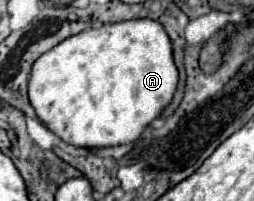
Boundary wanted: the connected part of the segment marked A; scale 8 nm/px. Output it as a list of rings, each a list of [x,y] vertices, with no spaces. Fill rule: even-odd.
[[[134,19],[106,23],[100,29],[88,29],[46,51],[34,65],[28,81],[28,97],[38,119],[62,141],[76,147],[112,147],[134,143],[144,129],[172,101],[178,85],[178,69],[172,57],[172,45],[162,25],[152,19]]]

